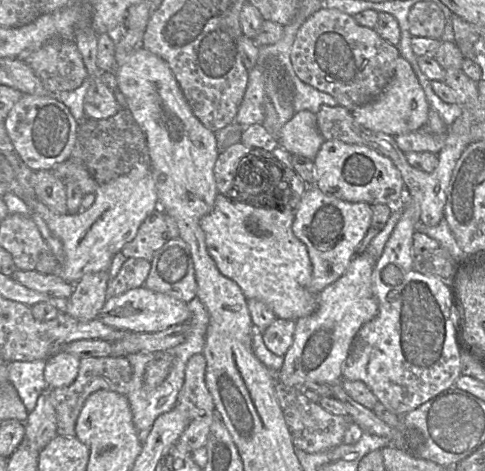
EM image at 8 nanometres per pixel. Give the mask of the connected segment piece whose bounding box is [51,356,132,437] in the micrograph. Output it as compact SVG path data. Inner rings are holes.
M125 356L83 358L79 361L79 371L72 384L52 390L56 411L56 431L58 436L75 437L75 426L86 399L99 390L107 390L127 397L132 378L132 367Z

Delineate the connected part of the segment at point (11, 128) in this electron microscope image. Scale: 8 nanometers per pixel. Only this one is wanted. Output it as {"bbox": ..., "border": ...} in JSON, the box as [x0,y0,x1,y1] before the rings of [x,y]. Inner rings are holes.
{"bbox":[5,94,80,170],"border":[[[23,94],[5,120],[7,133],[23,162],[32,170],[49,170],[69,159],[78,138],[80,122],[54,95]]]}

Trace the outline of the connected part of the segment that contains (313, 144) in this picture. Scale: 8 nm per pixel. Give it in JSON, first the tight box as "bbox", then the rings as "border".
{"bbox":[278,110,324,160],"border":[[[302,110],[296,113],[278,132],[278,146],[292,155],[314,160],[324,138],[317,126],[316,114]]]}

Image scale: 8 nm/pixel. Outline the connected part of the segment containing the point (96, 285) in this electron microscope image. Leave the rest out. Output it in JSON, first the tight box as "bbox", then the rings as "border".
{"bbox":[66,270,108,321],"border":[[[108,270],[84,275],[74,284],[74,291],[67,302],[66,314],[79,321],[97,319],[108,299],[106,295],[108,281]]]}

